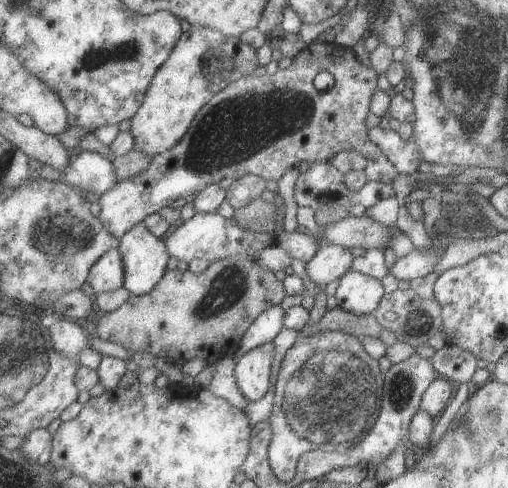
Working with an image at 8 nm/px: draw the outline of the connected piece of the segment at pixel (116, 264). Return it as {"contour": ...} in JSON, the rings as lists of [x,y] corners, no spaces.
{"contour":[[[120,250],[105,253],[92,267],[89,285],[95,295],[100,292],[111,292],[125,287],[125,265]]]}

